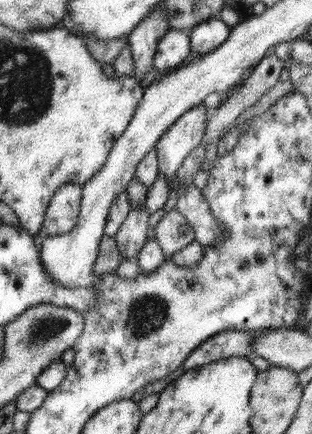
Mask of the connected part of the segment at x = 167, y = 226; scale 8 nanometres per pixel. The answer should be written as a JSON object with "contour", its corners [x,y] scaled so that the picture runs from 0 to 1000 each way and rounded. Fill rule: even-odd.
{"contour":[[[567,482],[532,488],[494,530],[535,599],[622,555],[622,525]]]}

